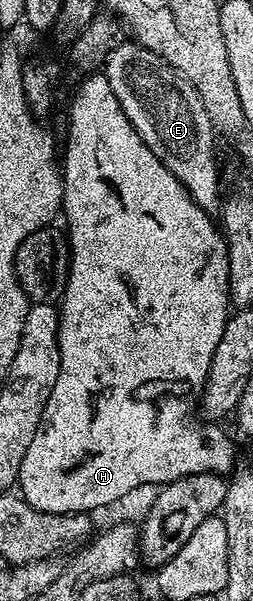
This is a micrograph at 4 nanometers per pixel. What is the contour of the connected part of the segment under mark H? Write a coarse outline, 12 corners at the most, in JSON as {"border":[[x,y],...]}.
{"border":[[104,73],[63,146],[48,514],[232,475],[210,211]]}

